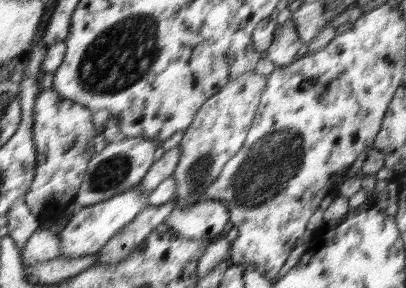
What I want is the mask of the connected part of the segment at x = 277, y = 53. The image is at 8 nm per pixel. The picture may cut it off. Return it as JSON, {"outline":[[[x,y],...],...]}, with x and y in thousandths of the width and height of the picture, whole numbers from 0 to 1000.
{"outline":[[[719,66],[682,87],[672,142],[655,174],[655,201],[680,233],[719,226],[736,201],[759,188],[759,163],[741,142],[732,115],[727,76]]]}

